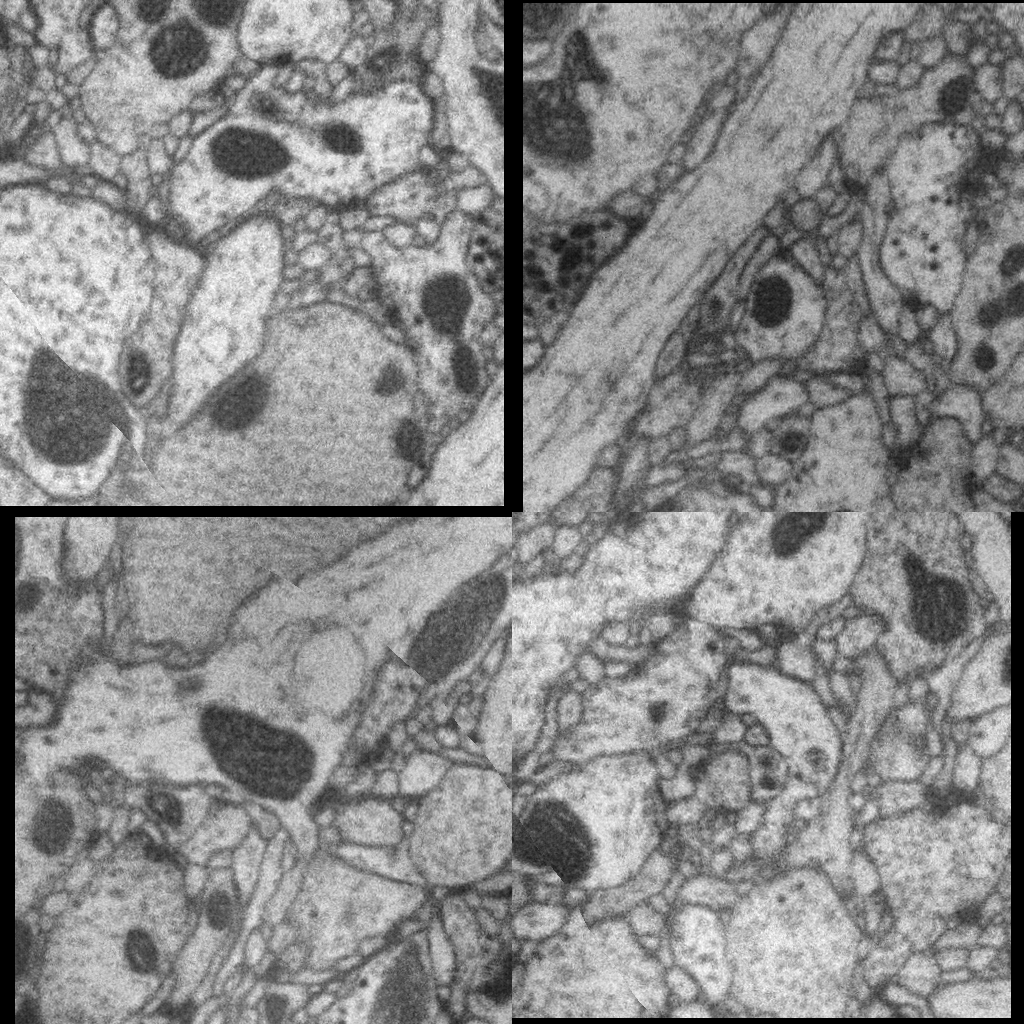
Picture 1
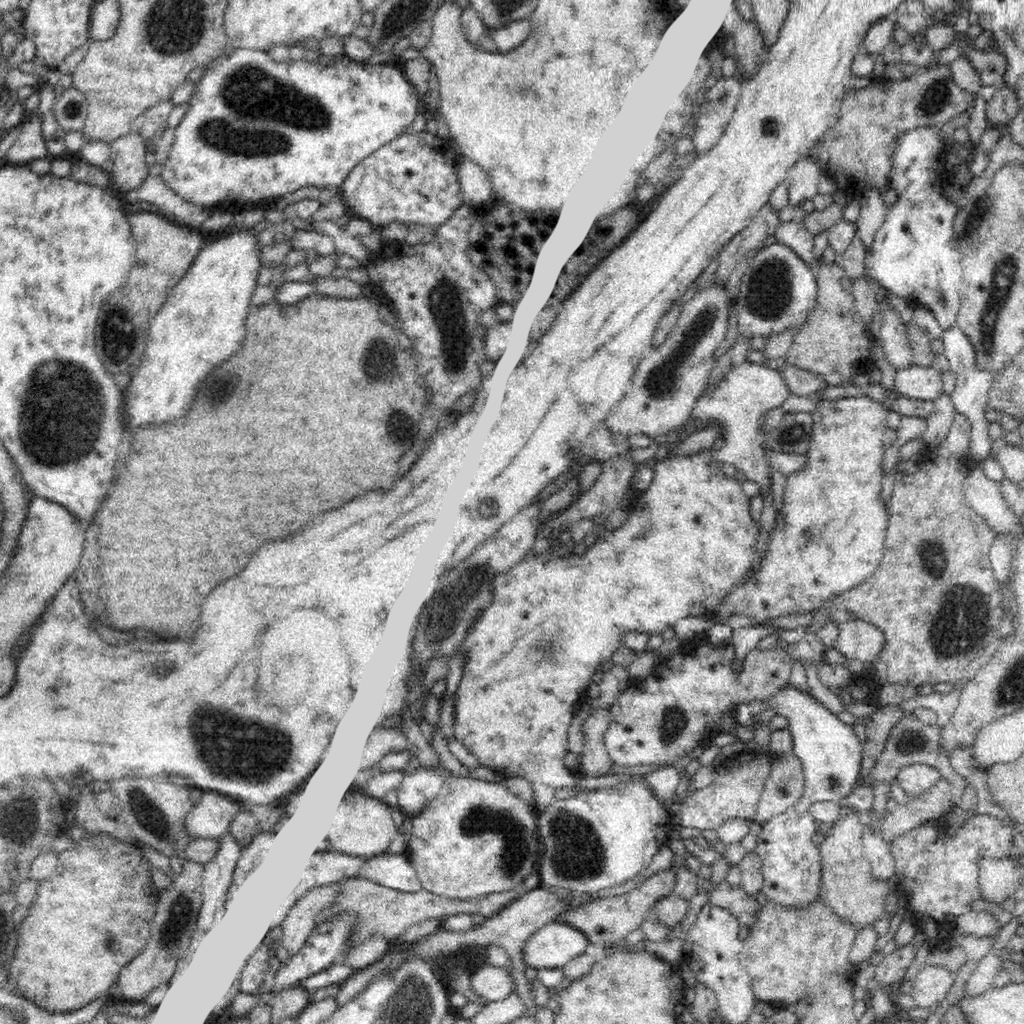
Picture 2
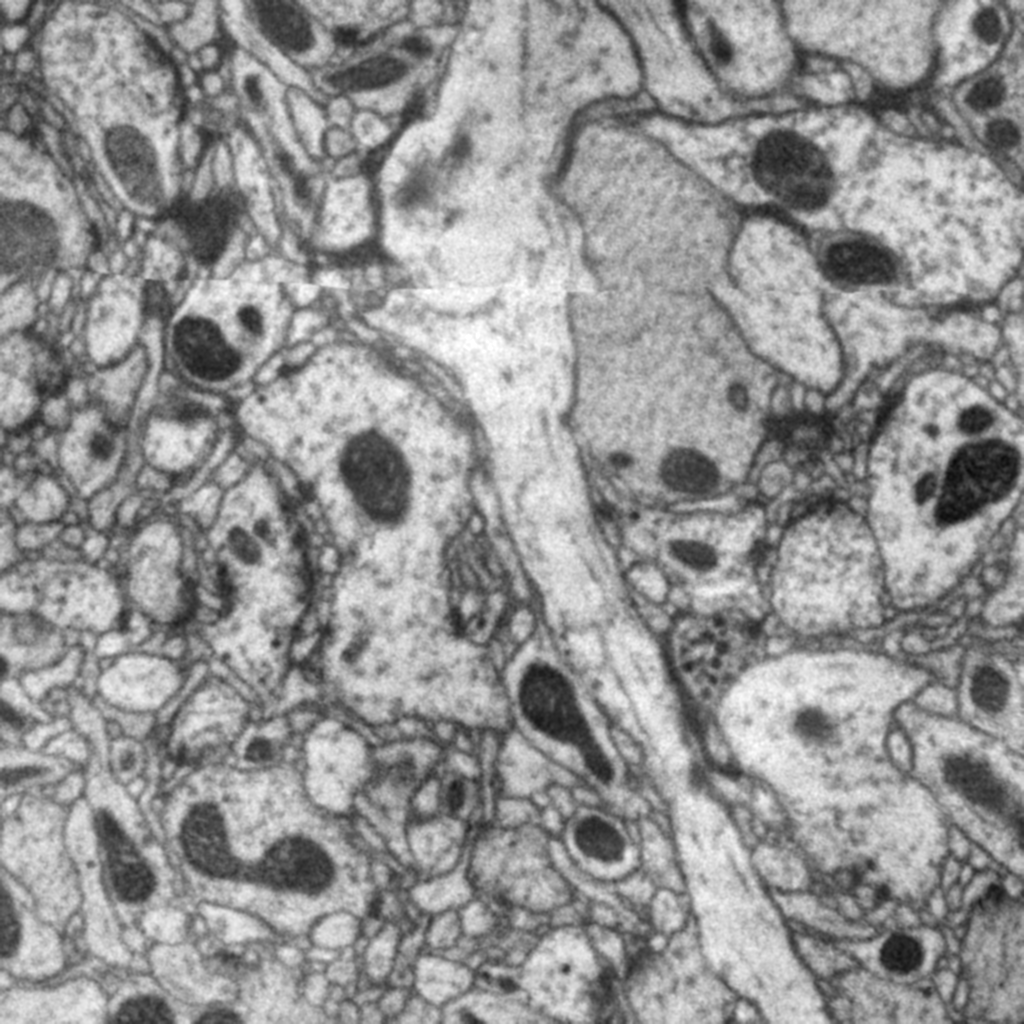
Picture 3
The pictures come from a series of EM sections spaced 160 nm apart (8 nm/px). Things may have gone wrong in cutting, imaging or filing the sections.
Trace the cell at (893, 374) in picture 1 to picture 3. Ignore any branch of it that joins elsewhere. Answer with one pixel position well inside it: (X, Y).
(443, 930)

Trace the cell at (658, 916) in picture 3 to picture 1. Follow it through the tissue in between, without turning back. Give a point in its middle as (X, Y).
(812, 177)

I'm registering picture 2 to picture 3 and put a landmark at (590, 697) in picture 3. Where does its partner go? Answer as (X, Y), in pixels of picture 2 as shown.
(642, 349)

